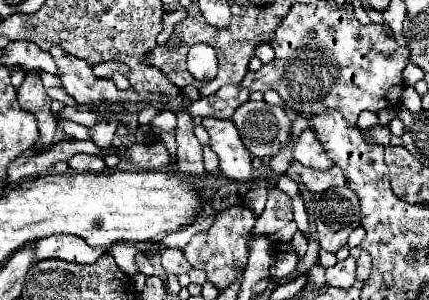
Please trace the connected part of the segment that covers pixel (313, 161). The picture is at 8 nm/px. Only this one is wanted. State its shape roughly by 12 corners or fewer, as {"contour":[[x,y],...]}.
{"contour":[[311,128],[297,138],[293,160],[327,170],[333,164]]}

